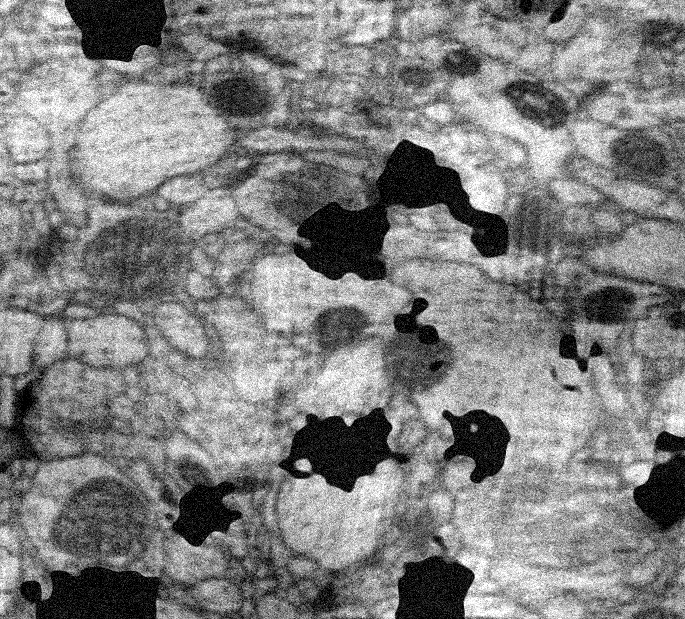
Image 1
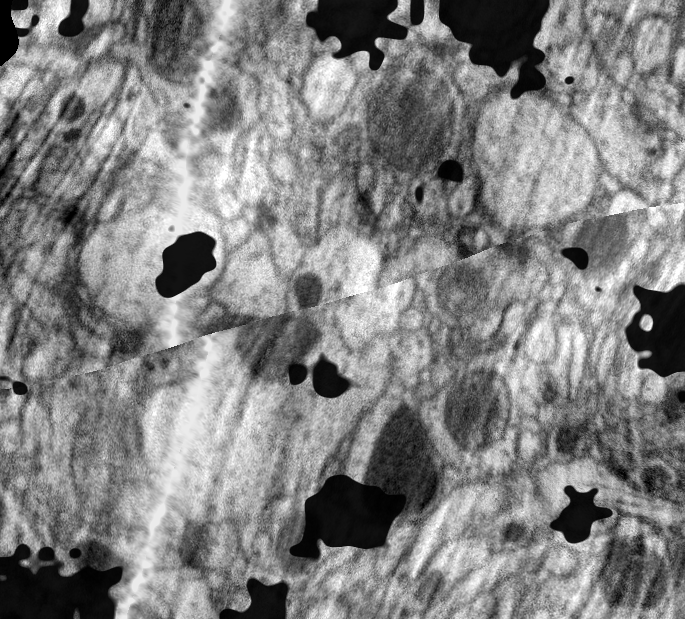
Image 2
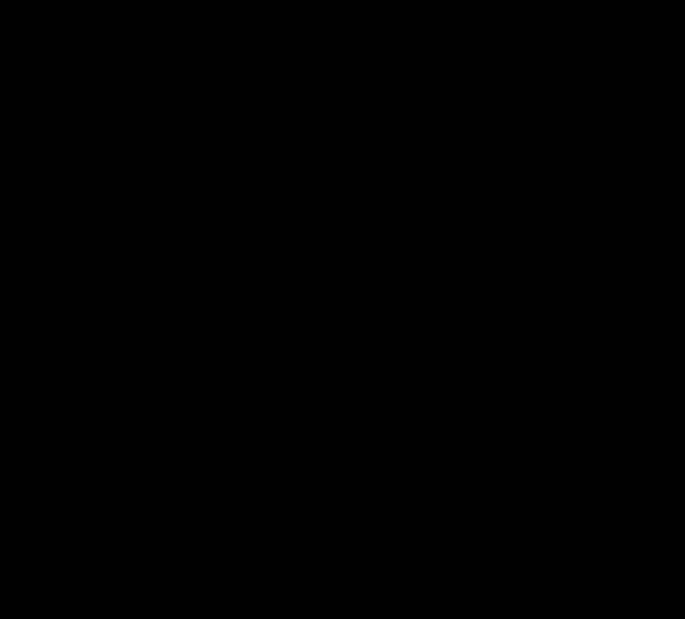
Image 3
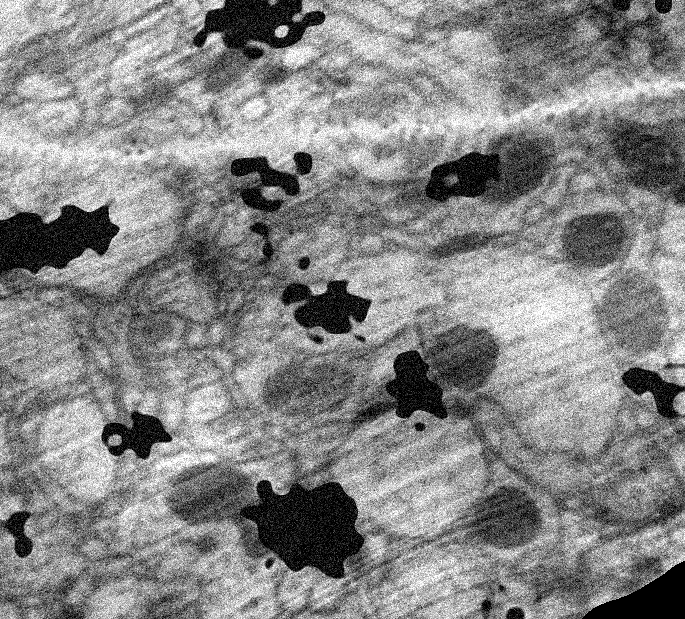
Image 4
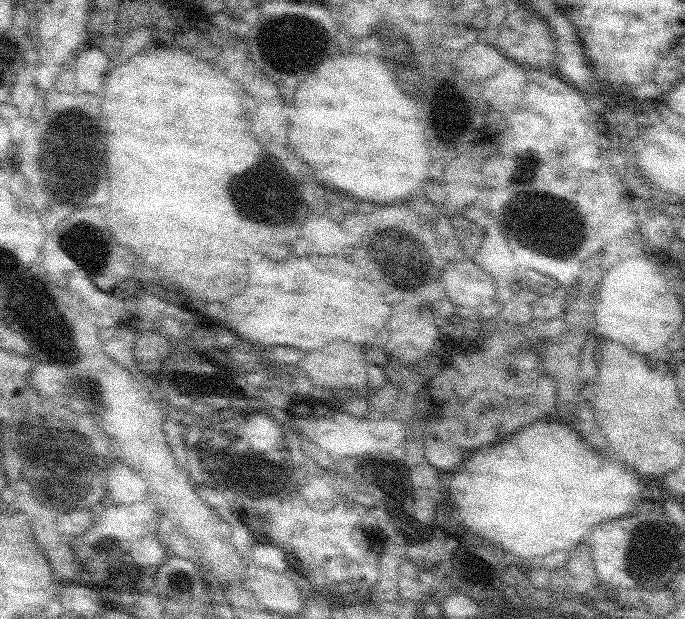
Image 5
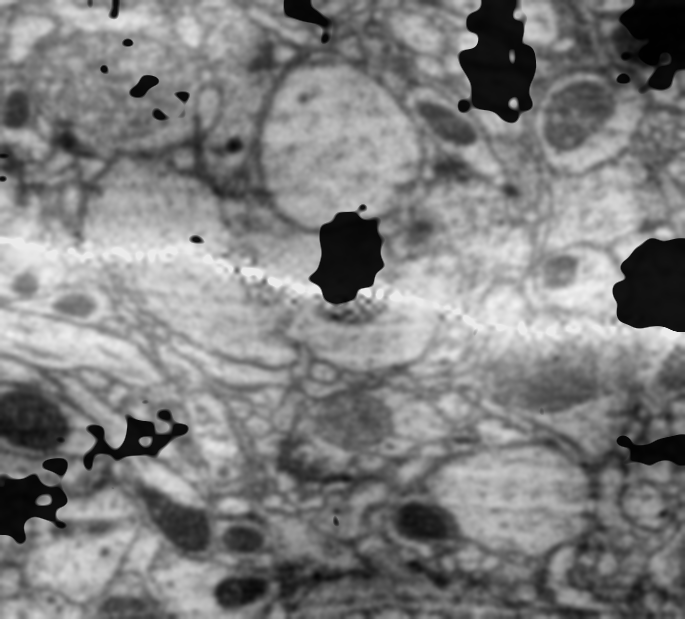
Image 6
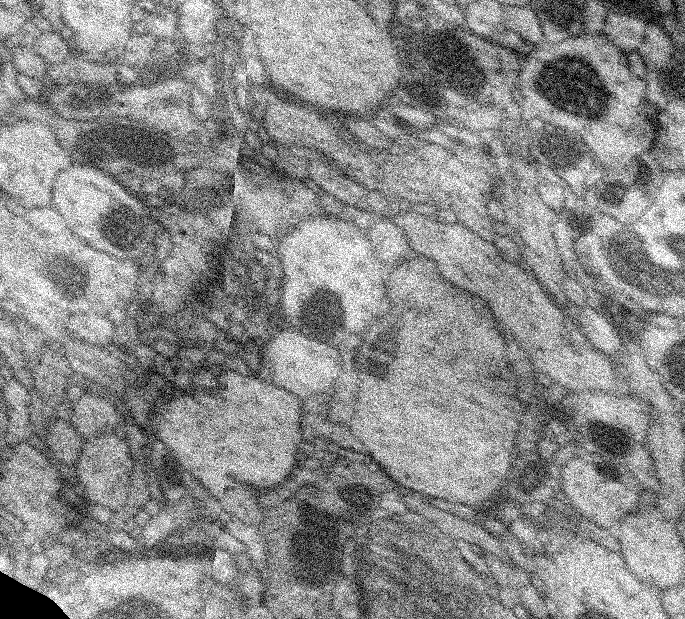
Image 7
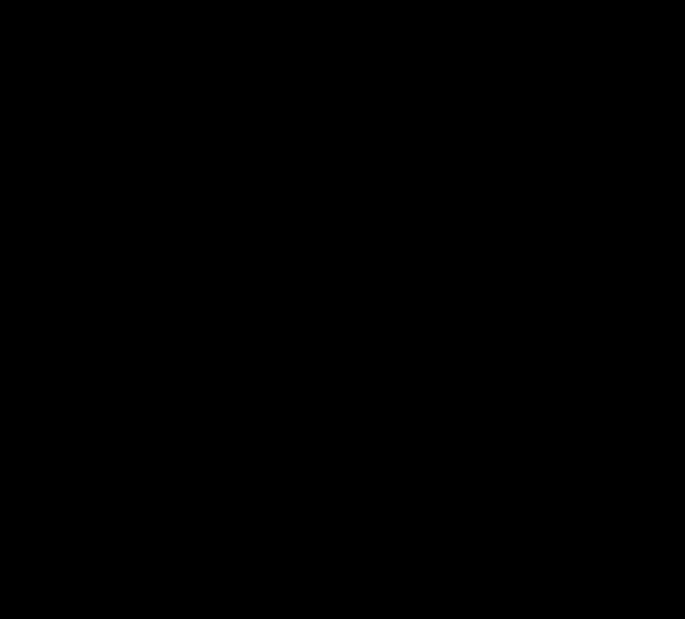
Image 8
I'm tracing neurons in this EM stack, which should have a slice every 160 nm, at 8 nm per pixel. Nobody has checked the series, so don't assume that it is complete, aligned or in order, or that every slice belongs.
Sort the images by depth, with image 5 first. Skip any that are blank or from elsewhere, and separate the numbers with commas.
5, 4, 2, 1, 6, 7

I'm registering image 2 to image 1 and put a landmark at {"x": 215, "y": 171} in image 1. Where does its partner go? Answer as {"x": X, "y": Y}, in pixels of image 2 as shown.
{"x": 476, "y": 220}

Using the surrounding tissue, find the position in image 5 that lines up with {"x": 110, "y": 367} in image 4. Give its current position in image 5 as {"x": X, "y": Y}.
{"x": 579, "y": 363}

